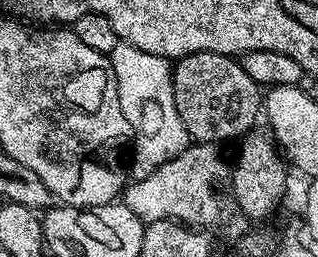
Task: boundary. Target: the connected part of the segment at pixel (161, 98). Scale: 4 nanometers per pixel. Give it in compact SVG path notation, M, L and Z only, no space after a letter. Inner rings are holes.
M119 42L111 54L111 63L119 90L119 106L123 106L123 114L133 127L131 163L127 172L133 180L142 180L151 170L159 170L163 162L189 147L191 137L179 118L179 110L175 110L170 61L159 54L147 54L147 50Z

